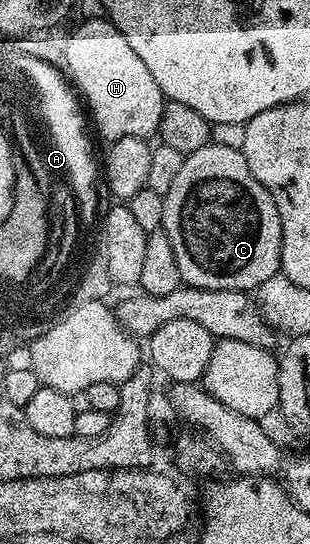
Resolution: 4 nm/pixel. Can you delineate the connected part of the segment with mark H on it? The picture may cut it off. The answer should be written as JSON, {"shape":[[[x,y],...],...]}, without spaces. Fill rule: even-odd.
{"shape":[[[102,19],[85,21],[68,38],[63,48],[63,56],[67,59],[66,75],[85,101],[89,116],[91,111],[95,128],[104,136],[104,141],[120,140],[126,136],[147,140],[159,130],[165,103],[163,91],[133,46],[125,42],[125,34],[121,34],[110,19]]]}

